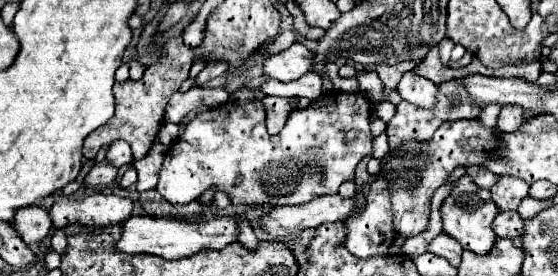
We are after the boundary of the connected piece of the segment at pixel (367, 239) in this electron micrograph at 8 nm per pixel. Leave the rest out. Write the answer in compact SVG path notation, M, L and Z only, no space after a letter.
M377 177L371 183L371 189L367 193L367 207L359 213L349 217L347 221L347 249L359 257L359 259L367 259L367 257L375 257L375 255L387 255L393 239L395 239L395 229L393 229L393 209L391 209L391 193L389 193L389 185L385 177Z

